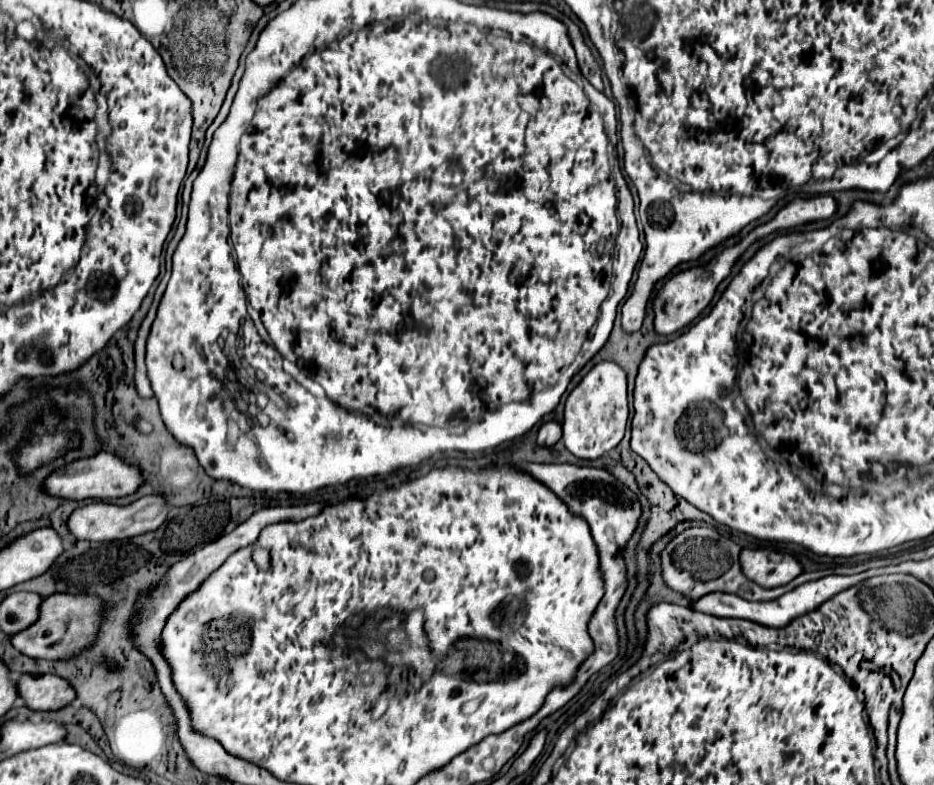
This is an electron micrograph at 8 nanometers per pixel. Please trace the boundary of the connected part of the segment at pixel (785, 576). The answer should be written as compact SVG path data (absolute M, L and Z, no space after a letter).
M742 549L740 563L742 571L746 571L748 579L758 581L762 587L772 589L778 585L786 585L802 573L802 565L792 555L784 555L782 561L774 561L772 551L768 549Z

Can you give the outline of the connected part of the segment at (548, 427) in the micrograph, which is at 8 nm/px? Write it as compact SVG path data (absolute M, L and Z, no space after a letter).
M548 421L538 431L538 445L552 447L556 441L560 441L560 437L562 437L562 425L556 421Z

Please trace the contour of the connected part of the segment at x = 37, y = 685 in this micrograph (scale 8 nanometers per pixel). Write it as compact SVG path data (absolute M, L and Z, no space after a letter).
M22 675L18 693L34 711L58 711L74 697L74 687L58 675Z

